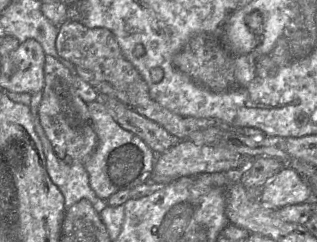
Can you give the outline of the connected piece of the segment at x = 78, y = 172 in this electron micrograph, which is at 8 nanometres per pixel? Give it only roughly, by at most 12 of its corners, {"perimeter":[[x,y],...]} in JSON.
{"perimeter":[[42,93],[29,106],[47,174],[64,197],[65,212],[86,199],[107,206],[90,187],[84,164],[60,159],[38,116]]}

